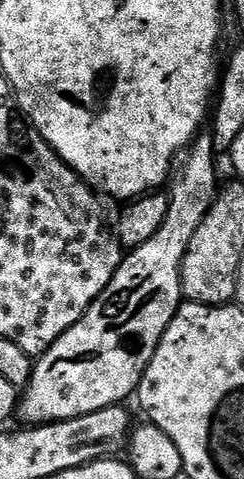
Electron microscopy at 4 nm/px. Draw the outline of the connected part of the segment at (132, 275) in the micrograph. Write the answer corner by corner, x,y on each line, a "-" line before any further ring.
200,134
191,141
170,177
167,213
156,233
124,255
117,274
113,274
109,286
105,286
85,315
34,361
31,380
22,389
17,405
18,419
23,419
24,425
72,420
110,404
123,404
136,395
141,378
183,300
179,267
197,226
201,226
217,195
220,181
215,173
215,155
217,149
210,135

